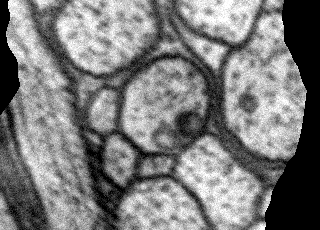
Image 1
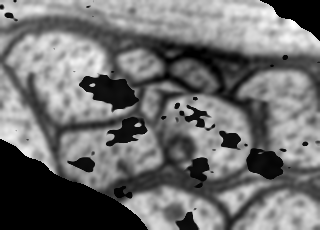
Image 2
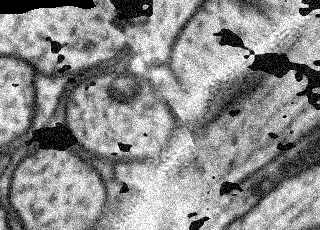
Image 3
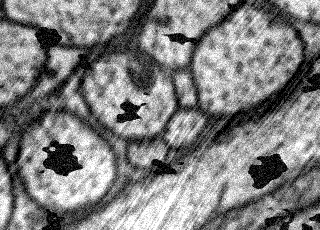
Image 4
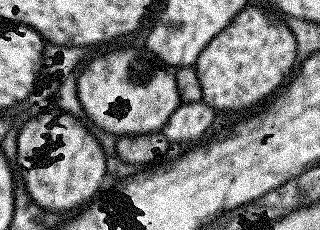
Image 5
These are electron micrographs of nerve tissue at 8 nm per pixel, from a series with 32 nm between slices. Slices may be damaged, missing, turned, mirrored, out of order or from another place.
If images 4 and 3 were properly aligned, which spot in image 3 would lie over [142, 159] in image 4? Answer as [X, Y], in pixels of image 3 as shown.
[137, 179]

